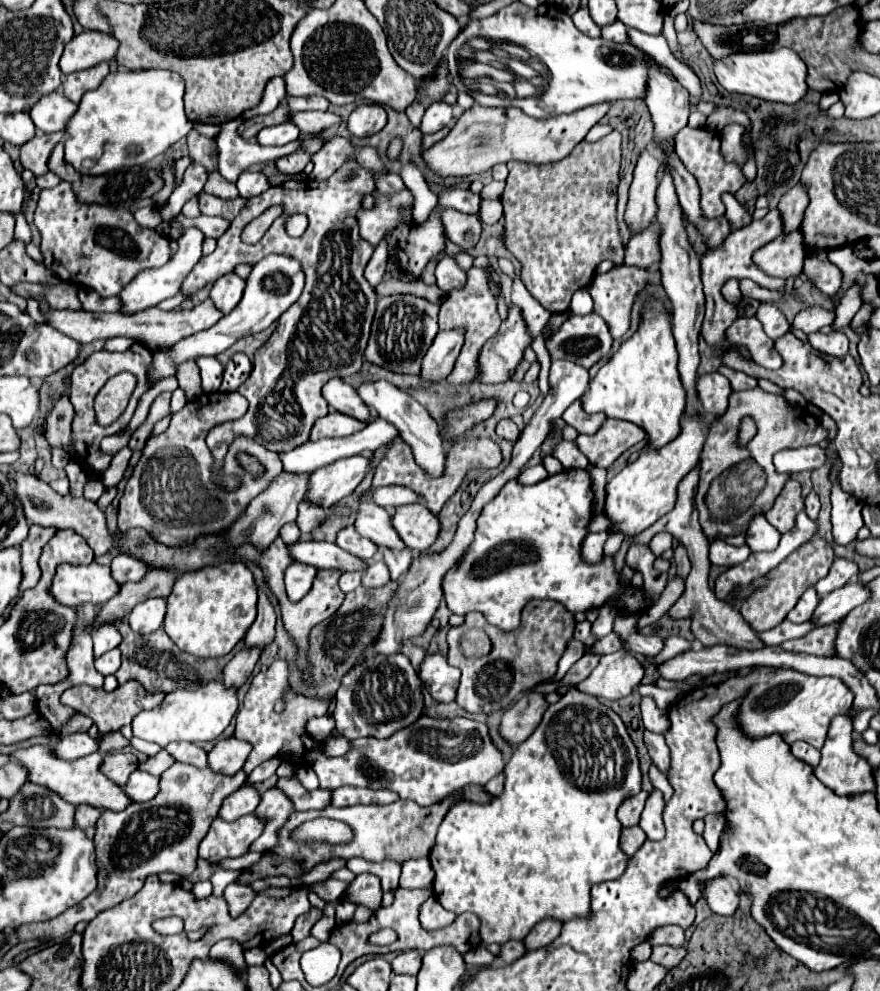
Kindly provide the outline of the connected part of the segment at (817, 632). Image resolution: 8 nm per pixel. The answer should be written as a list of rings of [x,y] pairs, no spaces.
[[[837,624],[815,628],[801,638],[783,642],[781,646],[783,646],[783,650],[789,650],[789,652],[805,652],[805,654],[815,654],[815,656],[835,656],[833,654],[835,632],[837,632]]]

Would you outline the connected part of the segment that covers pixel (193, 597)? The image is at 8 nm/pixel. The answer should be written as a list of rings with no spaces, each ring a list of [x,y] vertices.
[[[221,562],[219,566],[207,566],[197,572],[181,574],[173,586],[173,592],[167,596],[167,616],[163,622],[169,638],[187,654],[197,658],[219,658],[229,654],[239,640],[247,634],[249,626],[257,616],[257,584],[253,574],[243,562]]]

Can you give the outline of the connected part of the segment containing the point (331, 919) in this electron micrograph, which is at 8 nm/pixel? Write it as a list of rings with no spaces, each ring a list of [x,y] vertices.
[[[327,904],[327,908],[323,910],[323,918],[311,928],[311,936],[317,938],[319,942],[325,942],[331,934],[331,930],[335,928],[335,906],[333,904]]]

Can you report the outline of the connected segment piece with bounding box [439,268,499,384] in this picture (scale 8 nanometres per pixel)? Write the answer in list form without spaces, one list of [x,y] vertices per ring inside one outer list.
[[[471,268],[467,270],[467,286],[463,290],[453,290],[445,296],[439,312],[439,328],[451,330],[451,328],[465,328],[465,344],[463,350],[455,362],[453,372],[447,376],[449,384],[471,384],[477,378],[477,354],[481,346],[497,332],[499,328],[499,312],[497,312],[497,300],[491,296],[489,288],[489,274],[487,268]]]

